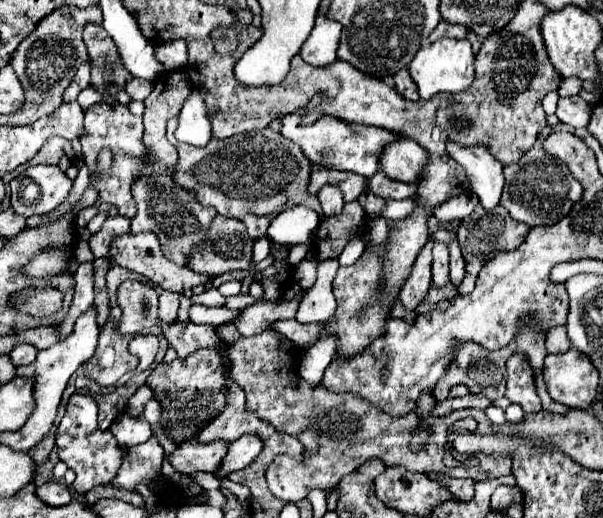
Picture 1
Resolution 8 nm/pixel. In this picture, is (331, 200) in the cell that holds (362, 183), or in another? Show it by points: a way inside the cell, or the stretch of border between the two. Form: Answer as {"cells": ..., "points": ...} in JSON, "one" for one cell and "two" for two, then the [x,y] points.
{"cells":"two","points":[[317,197],[318,192],[325,185],[337,186],[342,191],[342,196],[345,203]]}

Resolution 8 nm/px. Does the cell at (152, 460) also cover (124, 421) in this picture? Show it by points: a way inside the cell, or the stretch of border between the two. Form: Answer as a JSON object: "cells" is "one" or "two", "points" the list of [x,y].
{"cells":"two","points":[[123,449],[138,446],[138,444],[143,444],[144,442],[146,442],[146,440],[150,439],[150,436],[153,435]]}

